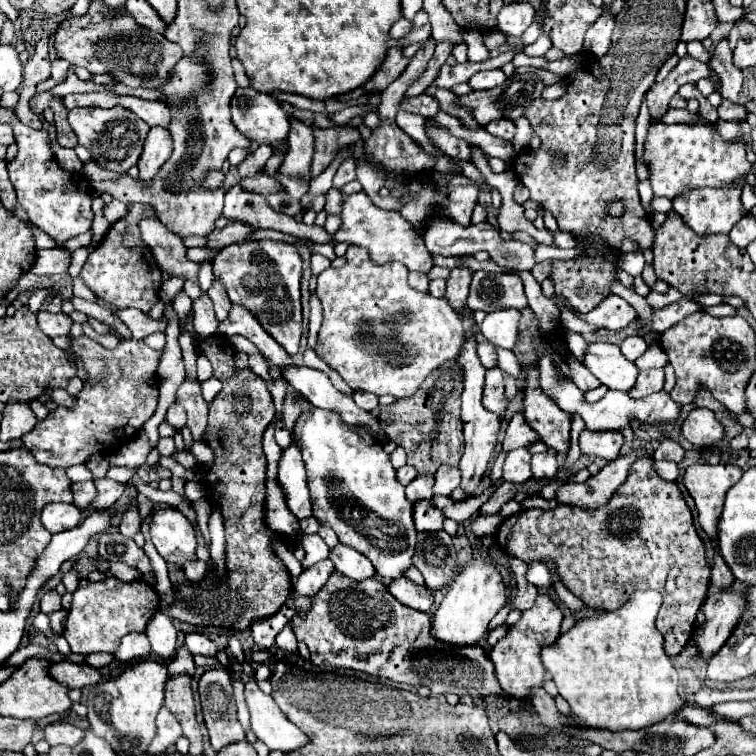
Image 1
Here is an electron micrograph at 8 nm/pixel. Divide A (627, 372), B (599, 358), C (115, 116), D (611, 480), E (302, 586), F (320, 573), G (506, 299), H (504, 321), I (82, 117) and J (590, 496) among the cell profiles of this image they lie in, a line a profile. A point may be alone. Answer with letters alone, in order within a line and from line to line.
A B
C I
D J
E F
G
H

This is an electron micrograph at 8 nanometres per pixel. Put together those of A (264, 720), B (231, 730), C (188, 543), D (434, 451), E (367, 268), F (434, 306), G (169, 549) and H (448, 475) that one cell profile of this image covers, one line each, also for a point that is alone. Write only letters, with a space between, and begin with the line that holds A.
A
B
C G
D
E F
H

